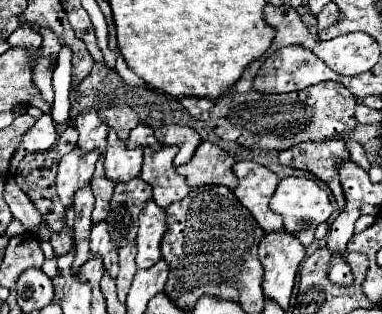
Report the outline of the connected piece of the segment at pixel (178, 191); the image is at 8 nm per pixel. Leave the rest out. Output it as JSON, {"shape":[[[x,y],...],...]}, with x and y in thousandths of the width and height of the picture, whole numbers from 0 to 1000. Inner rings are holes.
{"shape":[[[421,465],[416,478],[385,471],[374,490],[369,567],[401,599],[401,637],[416,662],[437,662],[453,643],[479,637],[495,611],[490,580],[458,548],[453,529],[463,478],[463,465]]]}

